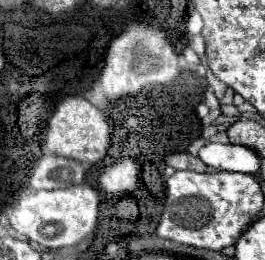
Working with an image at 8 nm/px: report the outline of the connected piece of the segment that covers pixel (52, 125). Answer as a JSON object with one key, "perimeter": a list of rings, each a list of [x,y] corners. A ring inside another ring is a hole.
{"perimeter":[[[68,96],[58,104],[52,118],[48,120],[44,144],[50,152],[54,152],[58,156],[72,158],[72,160],[78,160],[78,162],[96,164],[106,156],[106,150],[108,150],[108,144],[110,144],[108,122],[106,122],[104,114],[94,104],[90,104],[86,98]],[[96,148],[100,148],[100,150],[96,150]]]}

